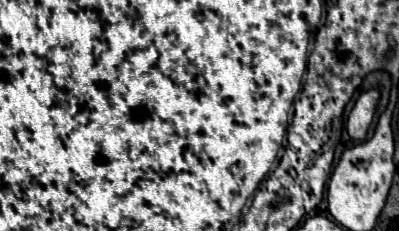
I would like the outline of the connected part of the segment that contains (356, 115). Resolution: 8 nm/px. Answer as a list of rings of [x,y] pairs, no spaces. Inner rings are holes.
[[[368,91],[358,97],[354,109],[348,115],[348,123],[346,123],[348,135],[352,139],[356,139],[356,141],[366,139],[366,133],[368,133],[372,119],[374,119],[376,103],[378,103],[378,91]]]

